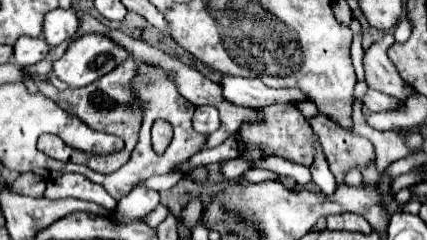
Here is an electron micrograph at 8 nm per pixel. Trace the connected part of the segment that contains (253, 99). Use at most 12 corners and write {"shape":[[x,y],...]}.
{"shape":[[221,76],[225,98],[239,106],[307,102],[295,88],[267,88],[259,78]]}

